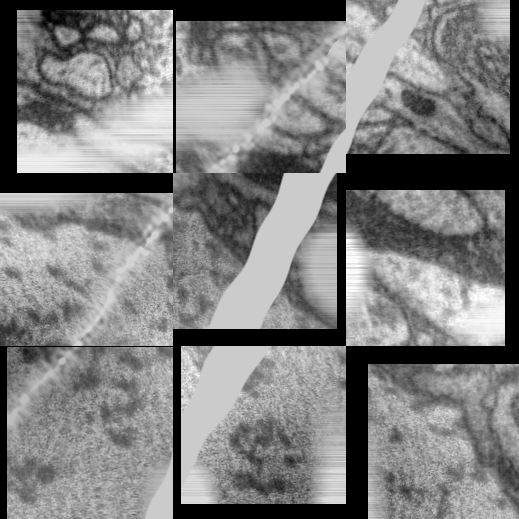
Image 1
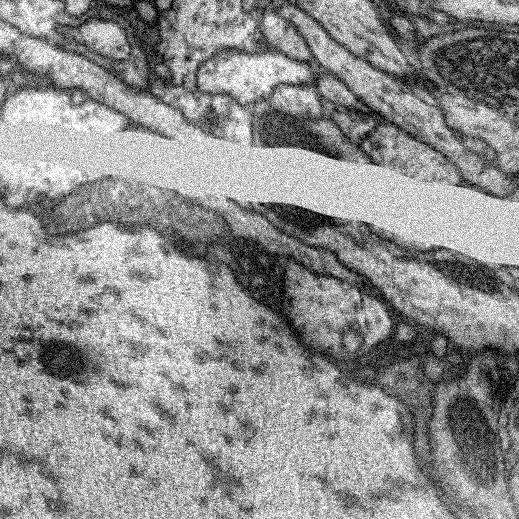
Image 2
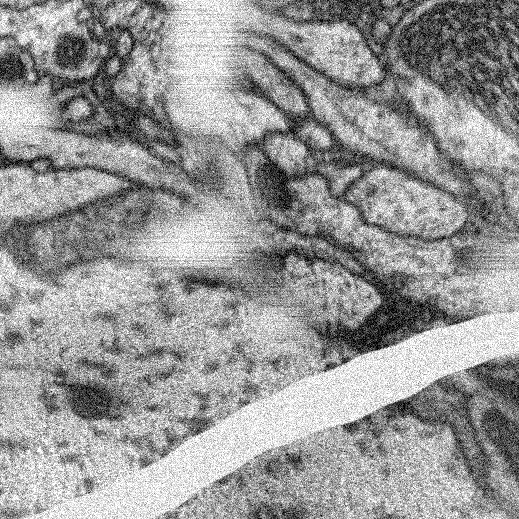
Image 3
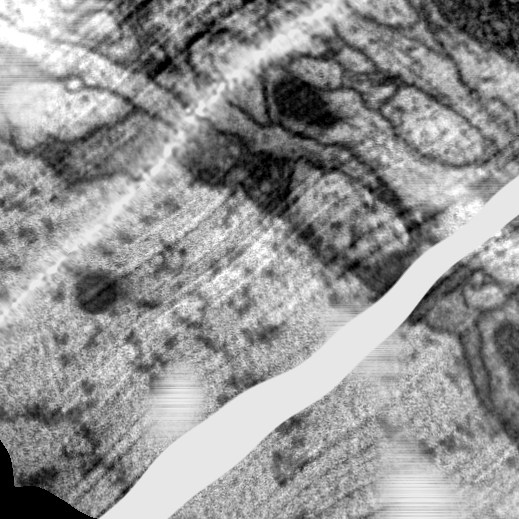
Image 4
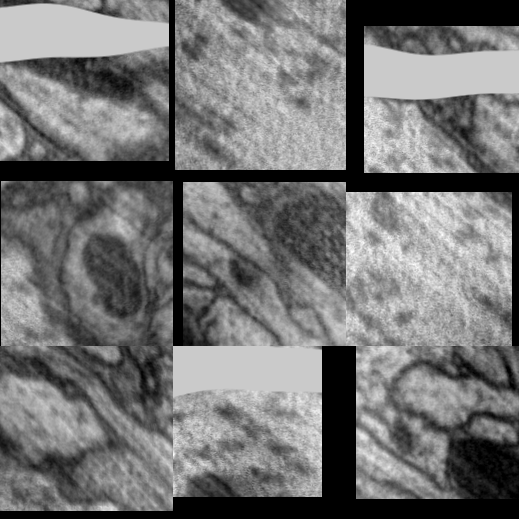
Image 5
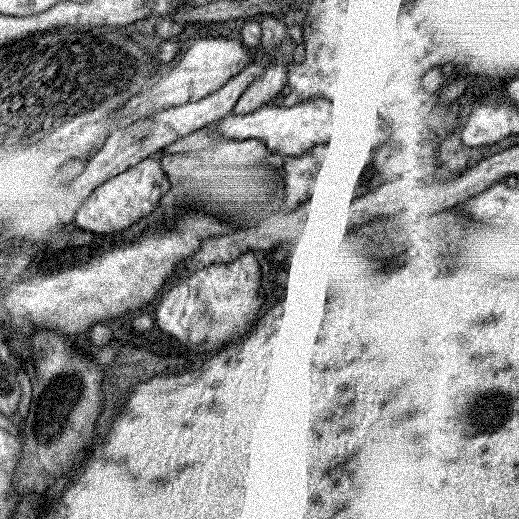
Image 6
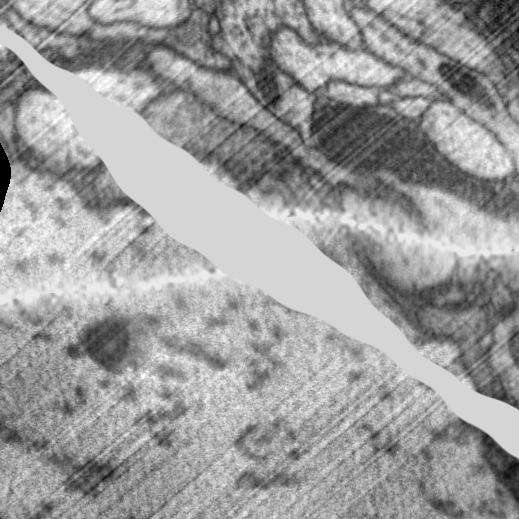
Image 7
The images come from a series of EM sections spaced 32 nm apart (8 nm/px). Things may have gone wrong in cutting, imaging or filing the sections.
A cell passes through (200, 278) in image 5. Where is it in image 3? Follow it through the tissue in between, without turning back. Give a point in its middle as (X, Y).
(317, 138)

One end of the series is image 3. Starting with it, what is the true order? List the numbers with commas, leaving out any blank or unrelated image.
3, 4, 2, 6, 5, 1, 7

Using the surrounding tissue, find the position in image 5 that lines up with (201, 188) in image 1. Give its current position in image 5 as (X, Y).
(421, 31)

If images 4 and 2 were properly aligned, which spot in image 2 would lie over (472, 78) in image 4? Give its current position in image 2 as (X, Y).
(457, 124)

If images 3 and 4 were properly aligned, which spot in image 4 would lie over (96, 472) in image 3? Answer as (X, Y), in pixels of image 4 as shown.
(95, 376)

